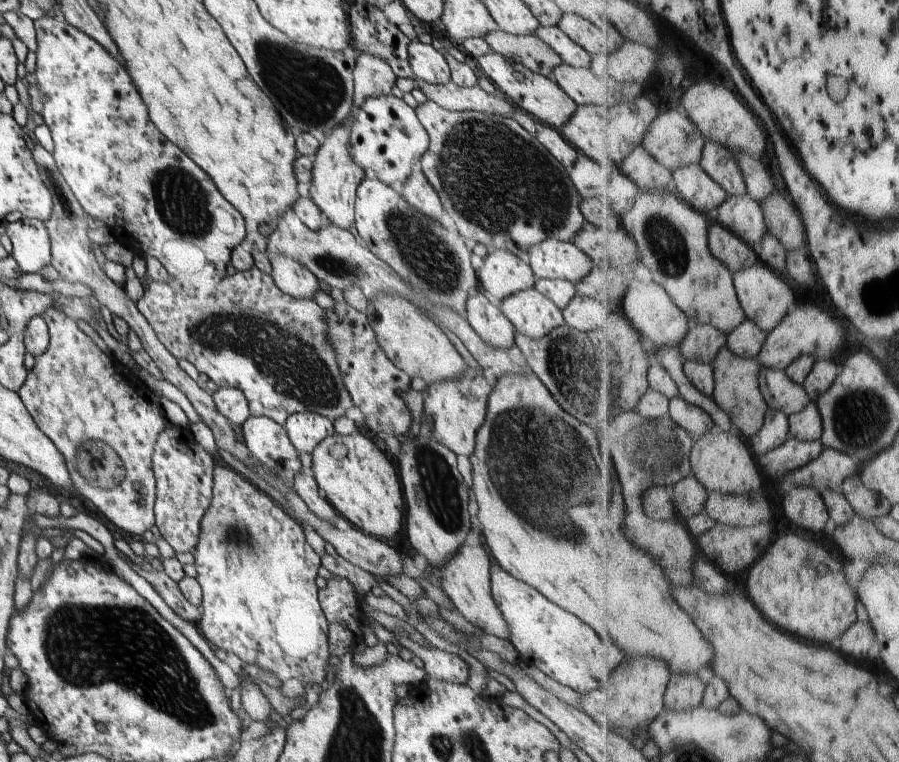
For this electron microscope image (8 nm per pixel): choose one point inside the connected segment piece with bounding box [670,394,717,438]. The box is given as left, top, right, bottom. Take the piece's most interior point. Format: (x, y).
(697, 420)

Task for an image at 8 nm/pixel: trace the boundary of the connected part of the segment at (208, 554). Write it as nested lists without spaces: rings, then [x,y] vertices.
[[[219,460],[214,465],[214,486],[213,497],[210,506],[206,509],[204,516],[201,518],[200,534],[198,544],[196,545],[193,555],[195,556],[195,567],[197,568],[197,579],[202,587],[203,602],[202,616],[199,620],[197,628],[202,636],[207,640],[219,653],[225,654],[232,652],[236,654],[240,660],[245,663],[254,663],[263,668],[276,673],[282,683],[291,678],[297,678],[300,682],[304,680],[312,688],[314,682],[321,683],[325,678],[330,678],[331,672],[328,671],[329,646],[329,622],[325,617],[319,601],[319,588],[316,585],[316,576],[318,574],[318,566],[321,565],[320,557],[312,549],[312,546],[306,541],[304,536],[303,524],[296,520],[292,515],[276,502],[270,495],[259,489],[256,485],[250,483],[245,476],[235,471],[232,467]]]

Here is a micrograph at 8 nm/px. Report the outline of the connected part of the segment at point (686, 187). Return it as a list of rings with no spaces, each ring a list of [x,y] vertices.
[[[702,163],[688,165],[675,171],[675,188],[678,193],[703,213],[720,208],[732,198]]]

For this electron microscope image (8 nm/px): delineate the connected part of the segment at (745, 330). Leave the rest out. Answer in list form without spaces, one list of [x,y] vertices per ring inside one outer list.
[[[748,318],[729,335],[728,345],[739,355],[746,358],[758,358],[762,349],[765,348],[769,333],[757,322],[751,321]]]

